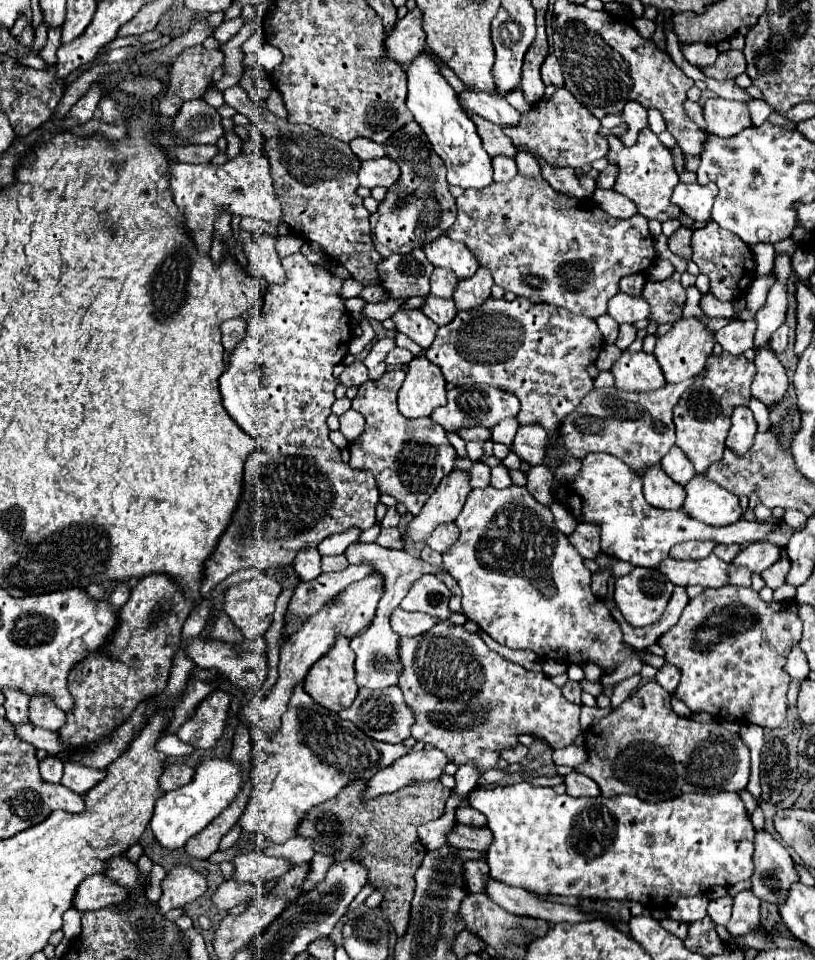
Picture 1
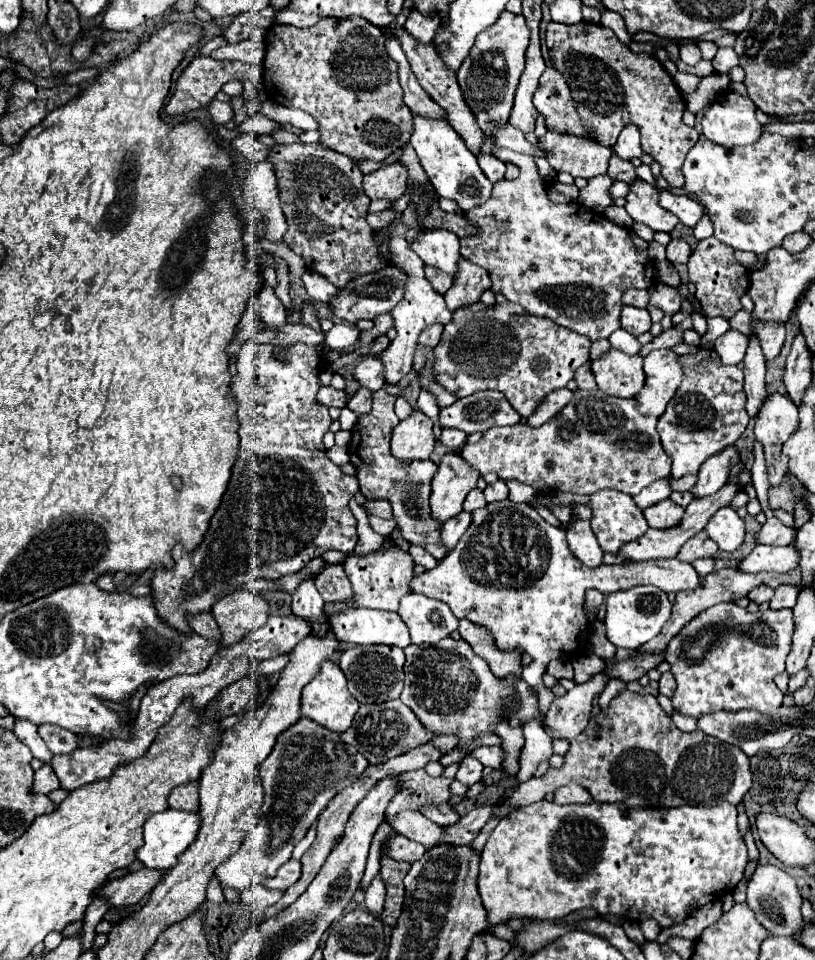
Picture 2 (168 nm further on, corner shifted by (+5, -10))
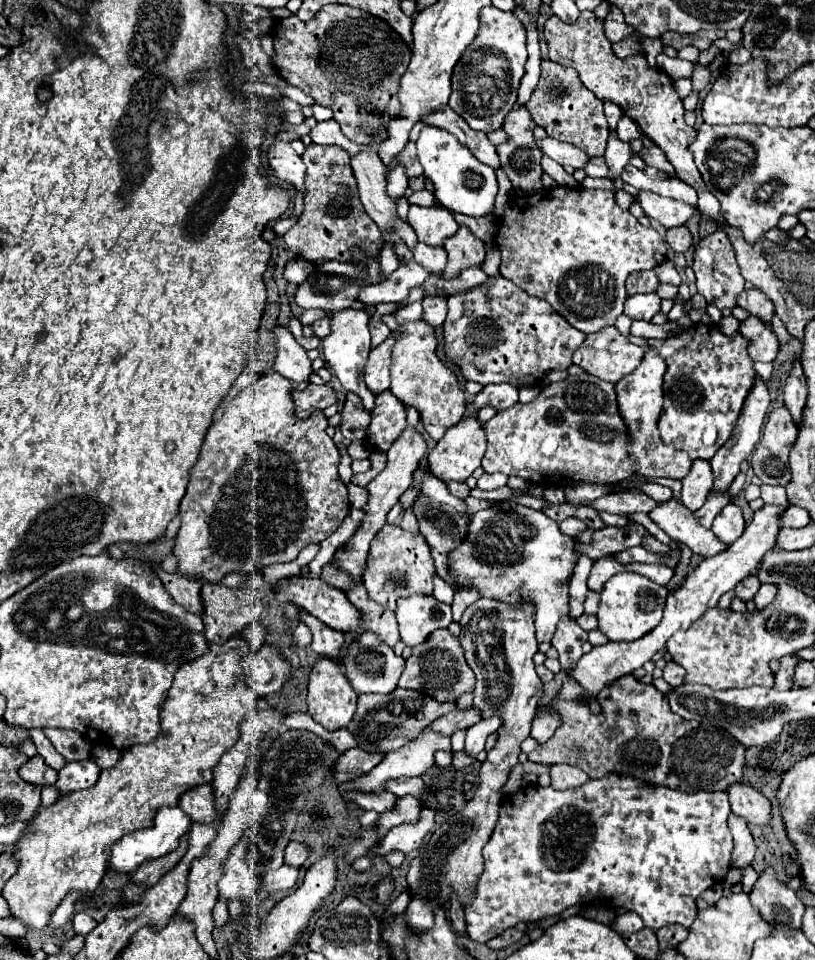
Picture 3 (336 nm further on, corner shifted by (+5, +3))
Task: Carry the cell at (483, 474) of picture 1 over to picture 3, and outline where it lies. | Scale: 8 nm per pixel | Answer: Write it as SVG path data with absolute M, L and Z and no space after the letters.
M450 481L446 485L448 485L448 491L458 499L466 499L470 495L470 491L472 491L466 483L460 483L460 481Z

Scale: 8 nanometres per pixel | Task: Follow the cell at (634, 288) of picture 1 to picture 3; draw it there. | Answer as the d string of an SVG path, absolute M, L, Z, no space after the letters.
M636 271L636 273L628 275L628 279L626 279L626 291L628 291L628 295L652 293L652 291L656 291L658 285L660 285L660 281L656 279L654 271Z

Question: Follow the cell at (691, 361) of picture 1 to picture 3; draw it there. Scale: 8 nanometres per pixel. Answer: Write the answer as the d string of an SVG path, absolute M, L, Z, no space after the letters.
M650 347L646 351L642 363L636 367L636 371L632 371L624 379L620 379L620 383L616 385L616 395L618 395L620 415L628 423L628 429L632 435L630 455L636 459L636 465L638 465L636 473L648 475L648 477L684 479L690 471L692 461L688 459L688 455L676 451L674 447L666 447L664 443L660 443L660 437L656 435L656 421L662 411L662 395L664 395L662 383L664 383L666 369L668 369L668 365L664 363L664 359L660 359L660 355L656 355L656 351Z

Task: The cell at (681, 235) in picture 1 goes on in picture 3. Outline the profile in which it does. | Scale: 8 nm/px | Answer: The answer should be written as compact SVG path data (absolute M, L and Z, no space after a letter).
M682 225L682 227L672 227L672 229L668 229L668 233L666 233L666 241L668 241L668 245L674 249L674 251L680 251L680 253L684 253L690 245L692 245L692 235L690 235L690 231Z

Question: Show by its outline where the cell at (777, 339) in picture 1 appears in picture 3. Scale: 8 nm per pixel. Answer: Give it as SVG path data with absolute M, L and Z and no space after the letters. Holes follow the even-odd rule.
M760 289L742 291L740 297L738 297L738 305L740 305L742 309L746 309L750 315L756 315L756 317L762 319L764 323L772 325L772 317L774 317L776 313L774 313L772 301L770 301ZM746 293L748 293L748 295L746 295Z

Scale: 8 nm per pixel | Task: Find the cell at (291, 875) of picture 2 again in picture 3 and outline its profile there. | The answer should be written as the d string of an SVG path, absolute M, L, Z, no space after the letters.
M296 841L288 843L286 855L284 855L284 863L288 863L290 867L302 867L306 857L308 857L308 851L306 851L304 843L296 843Z

